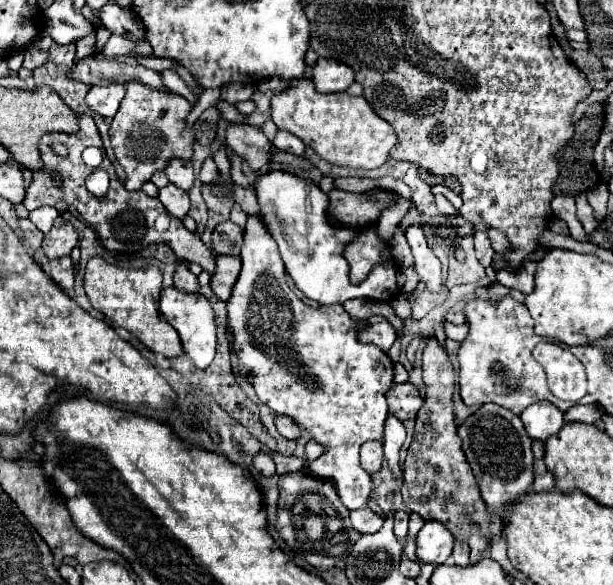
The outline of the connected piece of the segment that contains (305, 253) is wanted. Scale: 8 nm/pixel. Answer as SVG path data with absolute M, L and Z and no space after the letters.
M270 171L258 177L254 191L258 195L260 211L264 223L270 227L270 235L280 247L288 275L294 279L296 287L320 305L344 303L348 299L374 299L374 301L392 301L398 295L396 285L396 267L376 265L372 273L358 285L350 283L348 261L342 251L348 241L354 239L352 229L336 229L326 219L328 197L312 181L296 177L284 171Z

